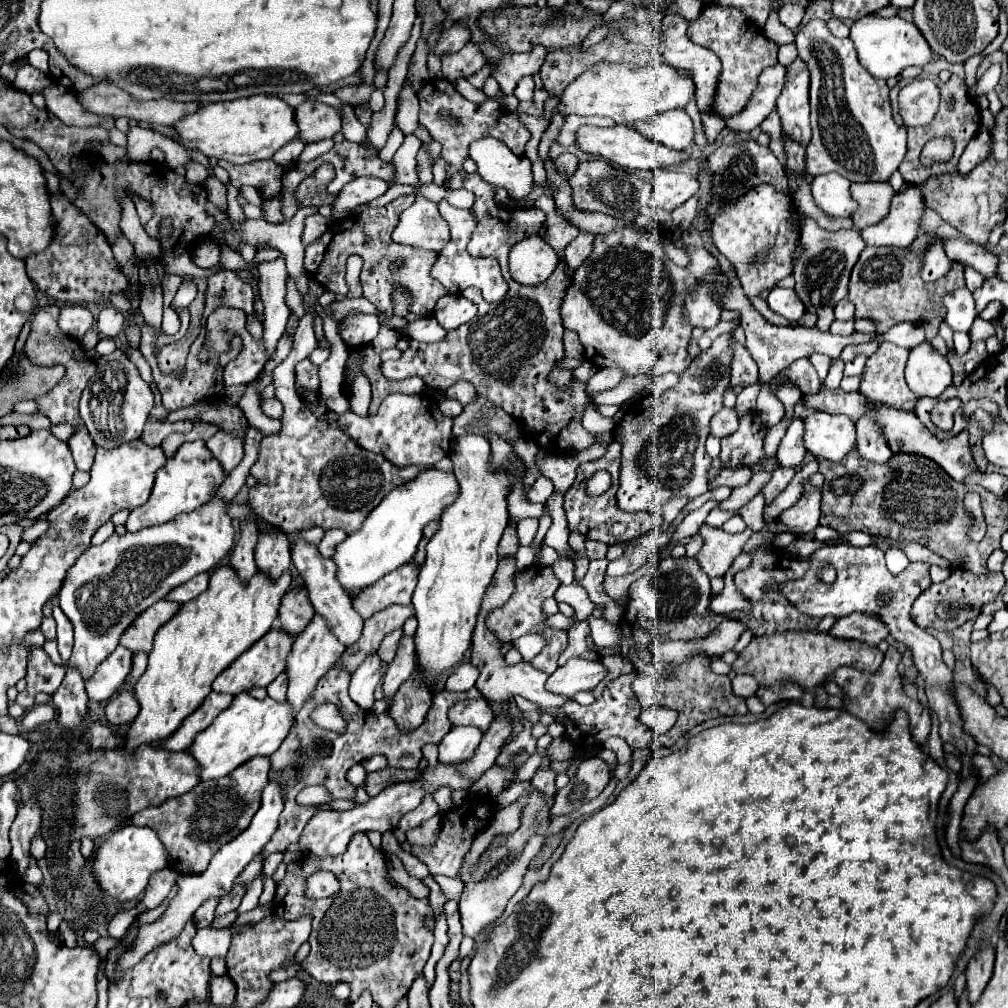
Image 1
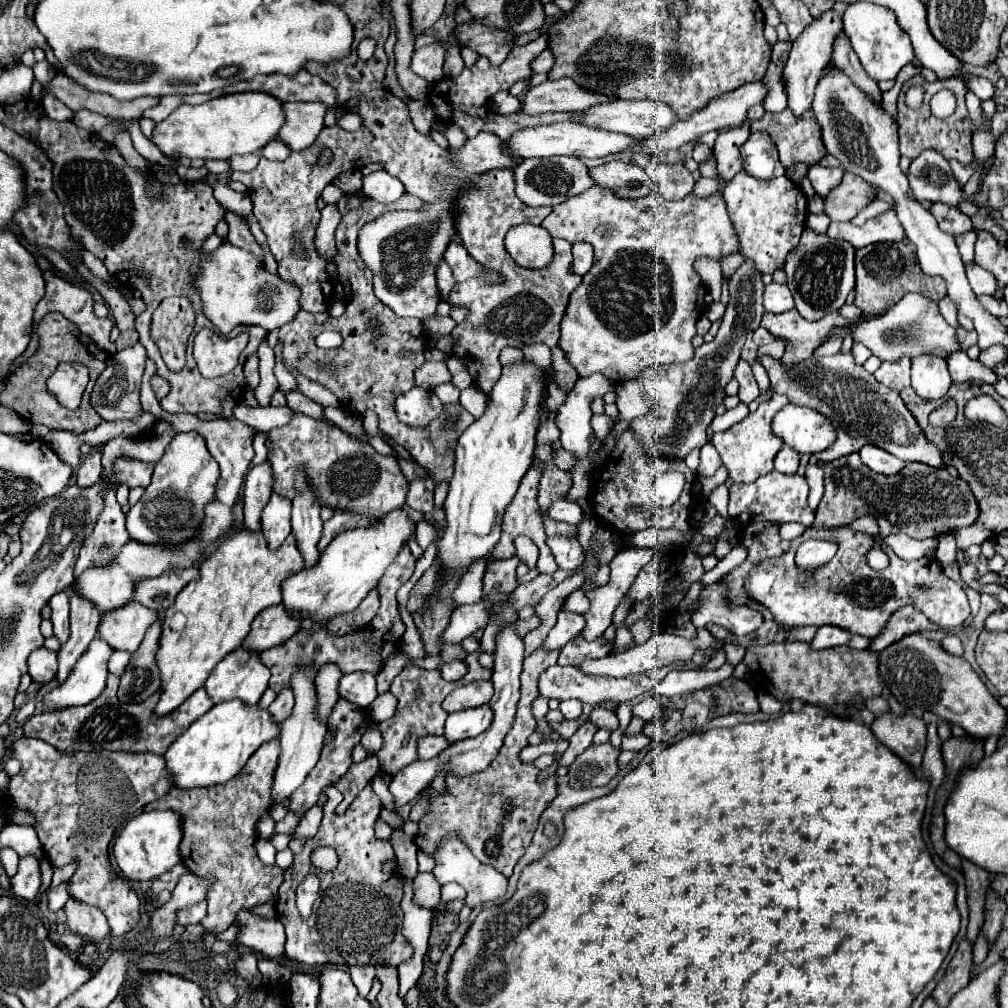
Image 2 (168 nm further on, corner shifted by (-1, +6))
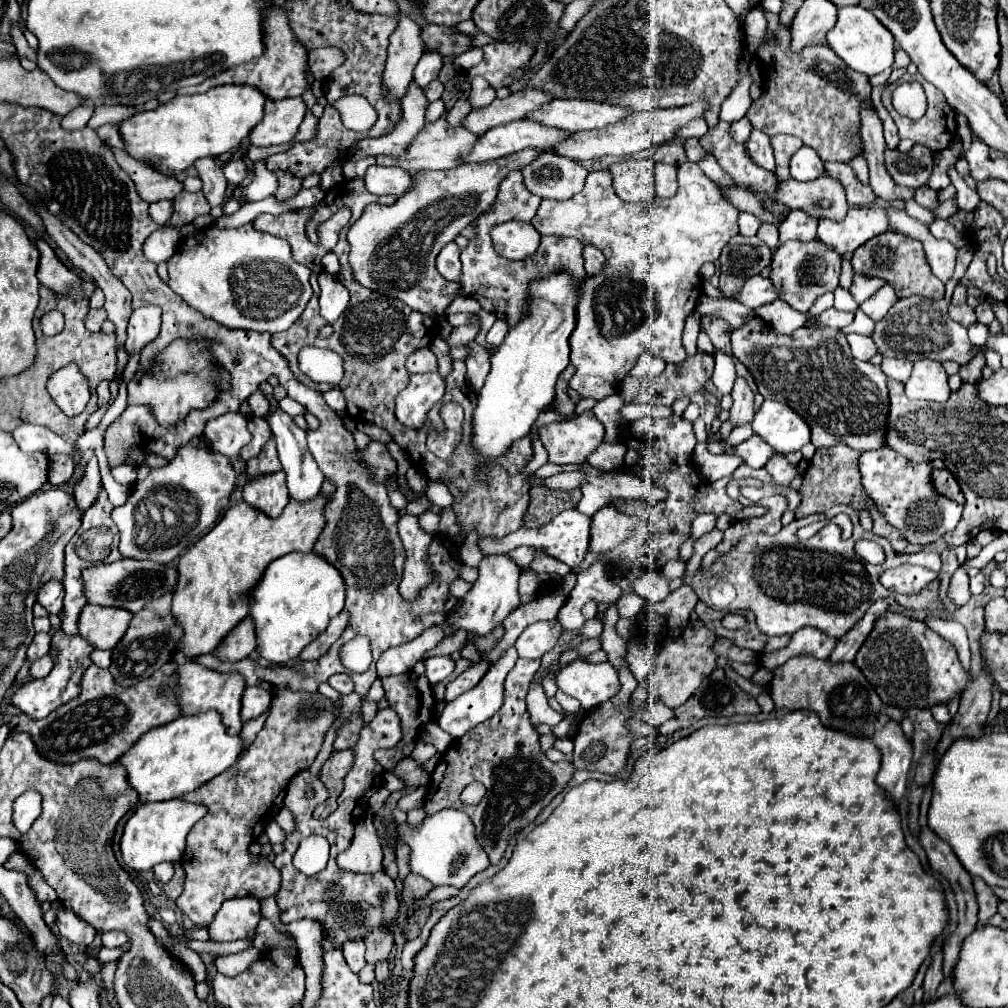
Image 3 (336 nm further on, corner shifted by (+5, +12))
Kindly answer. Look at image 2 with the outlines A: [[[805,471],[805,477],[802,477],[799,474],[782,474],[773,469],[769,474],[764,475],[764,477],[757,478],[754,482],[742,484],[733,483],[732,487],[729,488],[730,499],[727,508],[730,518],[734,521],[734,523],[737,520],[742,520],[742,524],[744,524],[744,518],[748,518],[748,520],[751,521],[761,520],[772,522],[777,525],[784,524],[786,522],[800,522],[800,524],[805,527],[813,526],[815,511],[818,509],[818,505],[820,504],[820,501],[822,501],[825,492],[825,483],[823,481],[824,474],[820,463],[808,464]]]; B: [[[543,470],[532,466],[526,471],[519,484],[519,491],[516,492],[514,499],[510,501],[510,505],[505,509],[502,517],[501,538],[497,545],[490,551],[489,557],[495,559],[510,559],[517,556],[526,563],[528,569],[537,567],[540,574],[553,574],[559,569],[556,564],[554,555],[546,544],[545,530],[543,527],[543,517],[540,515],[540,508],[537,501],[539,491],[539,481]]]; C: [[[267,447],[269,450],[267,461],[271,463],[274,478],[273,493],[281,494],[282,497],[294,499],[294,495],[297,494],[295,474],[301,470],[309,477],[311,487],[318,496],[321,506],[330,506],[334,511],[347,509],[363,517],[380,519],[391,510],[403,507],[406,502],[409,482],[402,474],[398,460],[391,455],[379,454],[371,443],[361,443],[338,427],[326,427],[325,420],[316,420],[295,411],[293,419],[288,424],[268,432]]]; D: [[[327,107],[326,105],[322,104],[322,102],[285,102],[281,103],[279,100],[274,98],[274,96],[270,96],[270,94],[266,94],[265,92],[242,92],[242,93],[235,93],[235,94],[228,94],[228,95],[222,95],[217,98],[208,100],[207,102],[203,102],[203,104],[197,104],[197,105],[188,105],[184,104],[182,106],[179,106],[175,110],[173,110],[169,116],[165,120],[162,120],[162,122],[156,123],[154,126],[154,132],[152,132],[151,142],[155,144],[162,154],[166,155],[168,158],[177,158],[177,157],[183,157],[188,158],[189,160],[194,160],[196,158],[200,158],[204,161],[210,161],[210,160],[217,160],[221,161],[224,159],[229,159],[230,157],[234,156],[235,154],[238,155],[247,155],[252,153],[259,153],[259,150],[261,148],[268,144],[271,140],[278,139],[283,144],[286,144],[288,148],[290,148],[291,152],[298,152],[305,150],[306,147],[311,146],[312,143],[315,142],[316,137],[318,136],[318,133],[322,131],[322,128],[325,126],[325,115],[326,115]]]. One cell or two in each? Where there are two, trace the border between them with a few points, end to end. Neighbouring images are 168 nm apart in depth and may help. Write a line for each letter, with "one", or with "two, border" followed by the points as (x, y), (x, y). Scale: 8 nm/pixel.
A: two, border (805, 477), (804, 479), (808, 486), (807, 504), (814, 511)
B: two, border (517, 555), (513, 540), (519, 535), (526, 535), (537, 547), (537, 566)
C: one
D: two, border (283, 103), (282, 112), (284, 120), (275, 136), (276, 138)

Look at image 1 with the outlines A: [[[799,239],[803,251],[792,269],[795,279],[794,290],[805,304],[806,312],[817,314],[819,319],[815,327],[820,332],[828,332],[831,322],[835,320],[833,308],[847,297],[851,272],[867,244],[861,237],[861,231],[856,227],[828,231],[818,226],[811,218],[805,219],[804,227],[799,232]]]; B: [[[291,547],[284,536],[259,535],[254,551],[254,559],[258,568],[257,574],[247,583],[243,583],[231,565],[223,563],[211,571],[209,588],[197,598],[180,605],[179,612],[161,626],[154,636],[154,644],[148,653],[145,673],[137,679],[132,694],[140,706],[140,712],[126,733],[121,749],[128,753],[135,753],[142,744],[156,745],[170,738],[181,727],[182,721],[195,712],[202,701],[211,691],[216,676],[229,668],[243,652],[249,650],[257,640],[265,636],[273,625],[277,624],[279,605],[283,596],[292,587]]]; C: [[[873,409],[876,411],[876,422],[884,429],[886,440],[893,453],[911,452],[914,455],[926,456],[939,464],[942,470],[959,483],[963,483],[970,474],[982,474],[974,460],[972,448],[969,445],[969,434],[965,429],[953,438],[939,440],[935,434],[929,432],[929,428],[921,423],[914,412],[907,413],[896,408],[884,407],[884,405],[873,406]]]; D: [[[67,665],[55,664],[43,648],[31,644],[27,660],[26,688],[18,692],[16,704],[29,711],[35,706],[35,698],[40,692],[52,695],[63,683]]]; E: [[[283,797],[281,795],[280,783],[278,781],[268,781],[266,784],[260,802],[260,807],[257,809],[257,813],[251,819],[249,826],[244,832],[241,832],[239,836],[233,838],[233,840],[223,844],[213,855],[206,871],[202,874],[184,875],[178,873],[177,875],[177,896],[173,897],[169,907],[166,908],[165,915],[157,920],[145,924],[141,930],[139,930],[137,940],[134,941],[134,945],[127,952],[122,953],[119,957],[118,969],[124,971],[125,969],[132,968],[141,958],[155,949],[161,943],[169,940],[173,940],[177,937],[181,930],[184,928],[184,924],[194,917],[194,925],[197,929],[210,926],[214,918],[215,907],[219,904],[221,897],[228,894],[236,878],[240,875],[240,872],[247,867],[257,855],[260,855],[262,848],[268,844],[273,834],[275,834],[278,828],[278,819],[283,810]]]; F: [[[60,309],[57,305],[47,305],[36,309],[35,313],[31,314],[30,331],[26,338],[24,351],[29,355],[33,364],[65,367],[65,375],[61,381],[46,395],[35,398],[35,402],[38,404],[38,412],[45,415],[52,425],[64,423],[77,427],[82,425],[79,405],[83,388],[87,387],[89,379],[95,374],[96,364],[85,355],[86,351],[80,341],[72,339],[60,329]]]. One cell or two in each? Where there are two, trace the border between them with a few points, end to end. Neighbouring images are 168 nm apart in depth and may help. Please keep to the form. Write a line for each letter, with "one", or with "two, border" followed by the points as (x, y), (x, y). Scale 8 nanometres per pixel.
A: one
B: two, border (258, 571), (272, 580), (275, 580), (285, 571), (289, 571)
C: one
D: one
E: two, border (220, 897), (212, 896), (208, 898), (195, 911), (194, 916)
F: one

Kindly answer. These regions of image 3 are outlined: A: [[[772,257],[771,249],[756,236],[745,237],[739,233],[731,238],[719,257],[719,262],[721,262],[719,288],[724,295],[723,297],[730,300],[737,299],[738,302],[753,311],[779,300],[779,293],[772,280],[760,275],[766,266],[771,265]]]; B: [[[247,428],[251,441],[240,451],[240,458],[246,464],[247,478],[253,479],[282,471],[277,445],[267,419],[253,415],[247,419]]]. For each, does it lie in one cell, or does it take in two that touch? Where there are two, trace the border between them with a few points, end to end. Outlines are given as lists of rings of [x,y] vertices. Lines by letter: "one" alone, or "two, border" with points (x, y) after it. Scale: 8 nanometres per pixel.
A: two, border (759, 274), (754, 273), (743, 284), (737, 291), (737, 298)
B: two, border (272, 439), (256, 455), (245, 462)

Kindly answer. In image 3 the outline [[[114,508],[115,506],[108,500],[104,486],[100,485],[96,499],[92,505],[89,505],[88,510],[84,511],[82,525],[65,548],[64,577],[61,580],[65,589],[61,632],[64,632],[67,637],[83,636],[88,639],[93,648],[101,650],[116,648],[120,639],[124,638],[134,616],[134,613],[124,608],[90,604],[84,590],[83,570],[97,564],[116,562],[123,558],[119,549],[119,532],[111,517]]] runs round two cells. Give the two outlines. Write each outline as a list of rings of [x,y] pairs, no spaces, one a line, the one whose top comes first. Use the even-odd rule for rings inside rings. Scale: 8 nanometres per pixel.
[[[100,485],[96,499],[92,505],[89,505],[88,510],[84,511],[82,525],[65,548],[64,577],[61,580],[65,589],[63,601],[64,617],[61,622],[61,632],[64,632],[67,637],[79,635],[80,614],[84,606],[89,603],[87,593],[84,590],[83,570],[97,564],[116,562],[123,558],[119,549],[119,532],[111,517],[114,508],[115,506],[108,500],[104,486]]]
[[[88,603],[80,614],[79,636],[87,638],[95,649],[112,650],[124,638],[133,616],[124,608]]]

